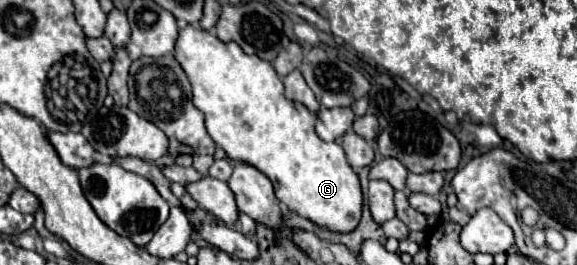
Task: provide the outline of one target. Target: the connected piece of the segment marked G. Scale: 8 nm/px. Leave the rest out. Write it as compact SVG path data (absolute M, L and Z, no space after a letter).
M187 25L185 29L179 31L177 43L175 43L175 59L177 59L179 65L183 67L187 79L189 79L189 83L191 83L191 87L193 87L193 105L205 115L207 133L213 137L213 141L215 141L219 147L225 149L225 153L227 153L227 157L229 157L231 161L245 161L245 163L257 167L261 173L265 173L265 175L269 177L269 181L273 183L273 189L275 189L275 197L277 197L287 209L295 211L297 215L301 215L301 217L305 217L305 219L311 219L311 221L317 223L319 227L327 227L329 231L341 231L341 233L353 231L353 229L357 227L357 223L359 223L359 219L361 219L361 207L363 207L363 193L361 193L361 185L359 185L357 173L355 173L355 171L351 169L351 165L347 163L341 145L337 145L335 141L333 141L333 143L327 143L327 141L323 141L323 139L317 137L317 133L315 133L315 115L313 115L305 105L301 105L301 103L295 105L293 101L285 99L285 95L283 95L283 89L285 89L285 87L283 87L283 81L281 81L281 77L277 75L277 71L273 69L273 65L271 65L269 61L265 61L265 59L261 59L261 57L257 57L257 55L247 55L237 43L233 43L233 41L223 43L217 35L213 35L213 33L207 31L207 29L201 29L201 27L197 27L197 25Z

